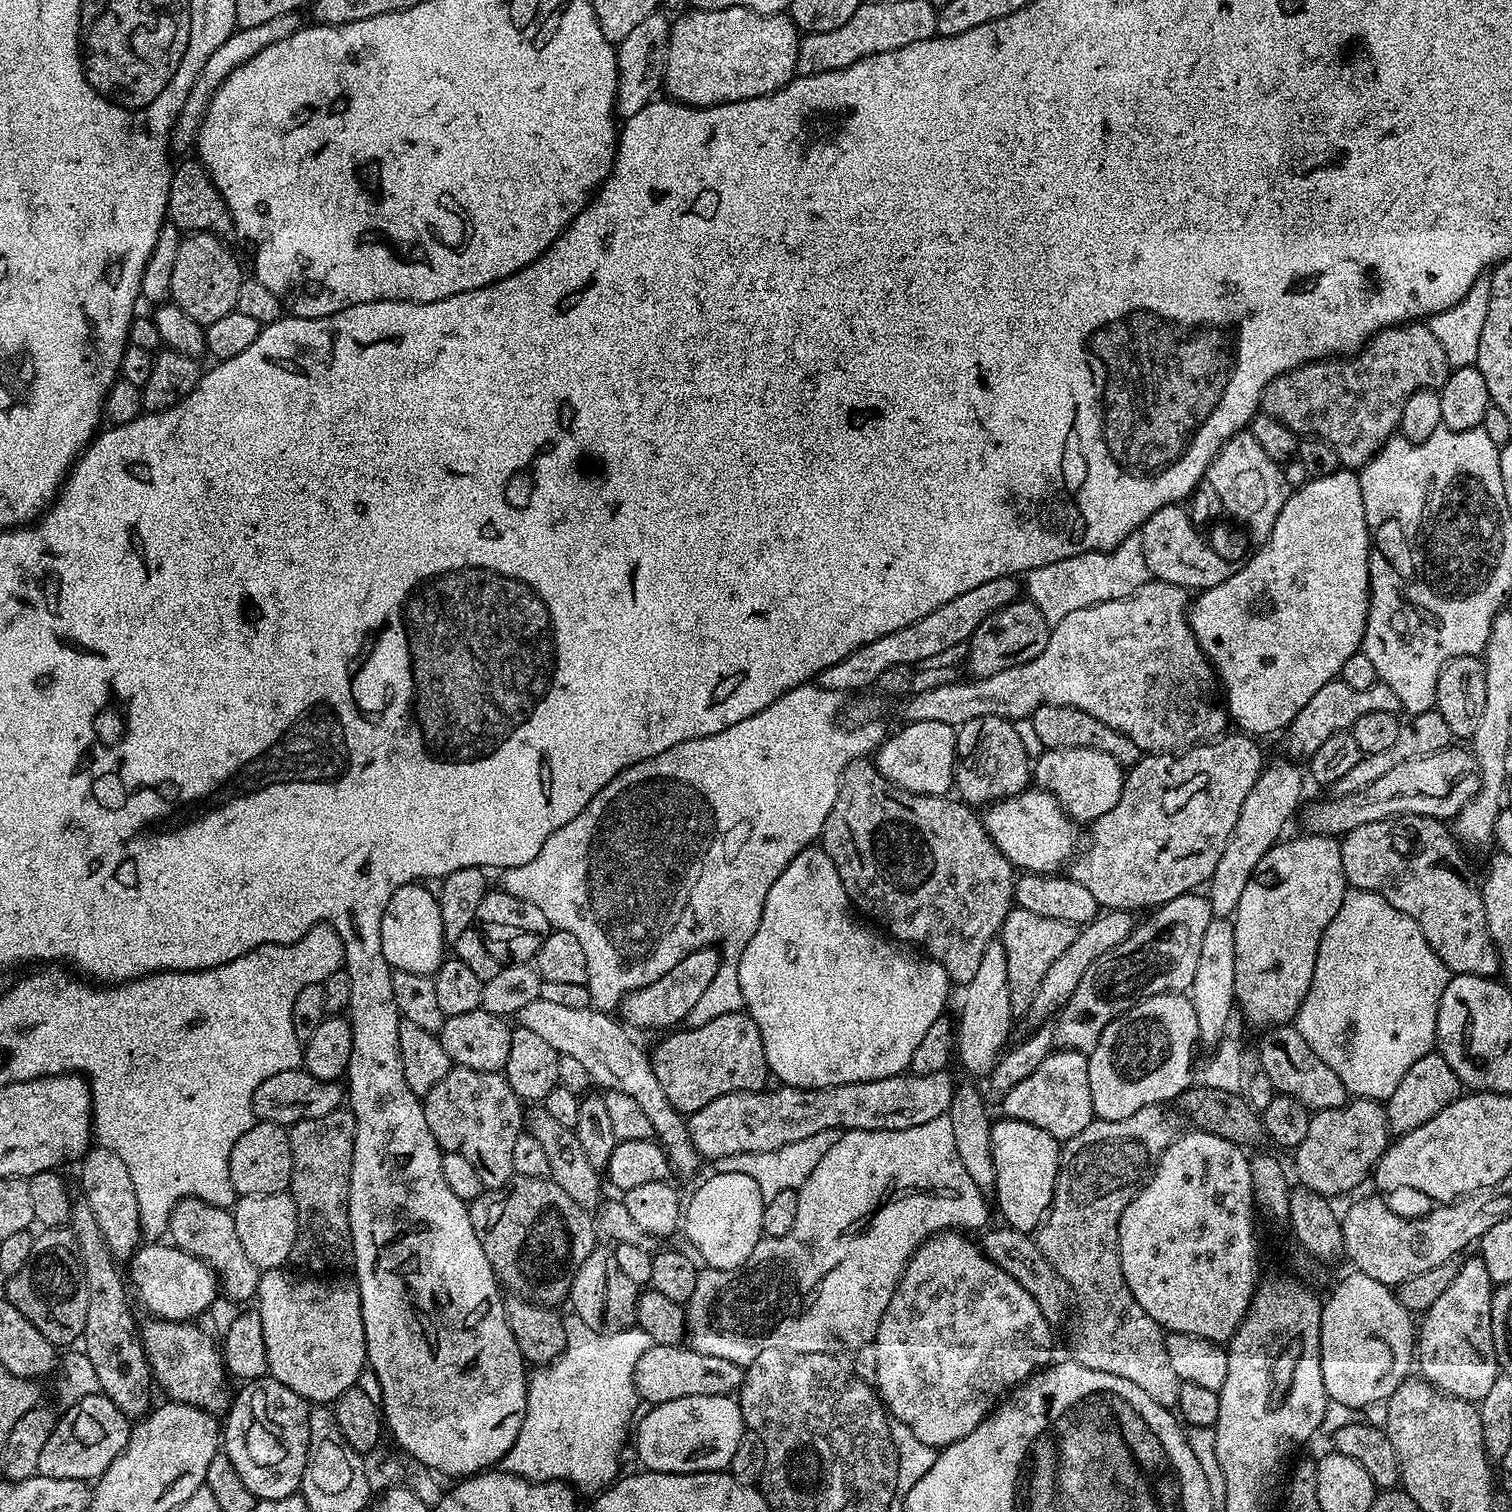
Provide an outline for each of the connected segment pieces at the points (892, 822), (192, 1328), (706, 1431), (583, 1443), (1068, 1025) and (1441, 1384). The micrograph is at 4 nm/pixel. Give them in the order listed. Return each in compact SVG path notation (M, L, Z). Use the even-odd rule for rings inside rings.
M861 758L851 760L846 766L838 786L838 798L834 798L834 806L826 818L822 833L823 850L830 858L830 862L834 862L834 870L838 870L838 878L842 878L842 886L846 890L849 901L857 909L860 907L869 916L869 918L867 917L869 921L877 920L881 924L879 927L889 937L895 938L905 945L915 946L925 956L930 956L933 960L938 961L946 970L949 981L953 985L957 984L957 986L968 984L970 978L974 978L974 973L977 972L979 964L982 963L982 954L986 954L986 946L993 943L1001 926L1004 925L1006 914L1014 906L1012 891L1016 885L1012 864L1002 854L1002 850L998 850L998 846L994 846L990 834L984 828L983 819L977 813L975 816L972 812L975 811L969 805L956 798L919 796L913 792L902 790L897 784L890 783L876 769L875 763L871 759Z
M148 1318L138 1328L138 1335L143 1344L145 1358L151 1369L155 1383L164 1387L169 1401L178 1404L198 1406L213 1414L227 1413L230 1407L228 1384L230 1377L224 1366L224 1353L199 1328L196 1322L168 1321Z
M735 1395L694 1398L674 1398L674 1402L651 1405L634 1428L636 1452L645 1469L650 1472L723 1472L742 1442L746 1425L740 1401Z
M575 1314L564 1316L564 1329L566 1346L560 1357L537 1367L533 1371L536 1373L528 1376L528 1397L522 1430L518 1430L514 1446L504 1455L502 1468L512 1476L521 1476L527 1480L563 1480L581 1493L599 1494L621 1475L620 1451L624 1448L624 1439L627 1436L629 1439L630 1425L637 1415L634 1366L638 1366L638 1358L642 1358L642 1354L652 1348L653 1342L635 1326L620 1332L596 1332Z
M1187 892L1184 896L1160 905L1149 916L1152 917L1142 921L1141 924L1139 921L1133 927L1132 933L1118 946L1106 950L1102 958L1094 958L1092 965L1086 969L1086 974L1082 974L1078 986L1074 986L1074 994L1070 994L1067 1004L1062 1008L1063 1015L1055 1021L1057 1024L1054 1024L1055 1039L1059 1043L1061 1040L1064 1048L1072 1048L1075 1052L1087 1054L1094 1046L1098 1046L1098 1038L1102 1038L1102 1030L1106 1030L1110 1021L1133 1008L1139 1000L1163 992L1184 994L1191 989L1194 970L1198 970L1198 953L1202 951L1202 934L1214 919L1207 895Z
M1472 1258L1472 1260L1463 1261L1460 1264L1458 1274L1454 1274L1454 1282L1450 1282L1450 1286L1446 1286L1446 1290L1438 1298L1438 1302L1434 1302L1434 1306L1430 1306L1428 1312L1423 1313L1421 1322L1418 1324L1418 1368L1420 1364L1419 1375L1423 1379L1427 1380L1433 1388L1440 1389L1441 1392L1446 1393L1447 1396L1457 1396L1463 1400L1471 1400L1478 1402L1482 1398L1485 1398L1486 1394L1490 1391L1498 1375L1498 1365L1496 1362L1496 1351L1494 1350L1494 1334L1492 1333L1492 1294L1494 1291L1494 1285L1490 1274L1486 1274L1486 1266L1478 1258Z

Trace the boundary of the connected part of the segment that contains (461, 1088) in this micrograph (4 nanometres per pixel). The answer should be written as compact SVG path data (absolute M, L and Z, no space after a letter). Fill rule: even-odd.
M454 1066L422 1098L424 1113L426 1114L426 1126L430 1126L430 1134L434 1134L436 1145L444 1152L462 1154L478 1170L485 1189L495 1190L508 1183L514 1175L514 1141L518 1134L525 1131L526 1112L522 1107L520 1097L514 1094L512 1087L499 1072L483 1072L482 1070L470 1070Z

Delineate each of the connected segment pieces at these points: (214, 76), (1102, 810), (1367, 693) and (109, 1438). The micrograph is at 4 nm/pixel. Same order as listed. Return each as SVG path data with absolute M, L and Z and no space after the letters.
M278 14L278 18L270 18L270 22L262 22L262 26L237 27L236 31L230 34L230 38L226 38L226 42L222 42L222 46L218 46L218 50L214 50L214 54L210 54L210 58L206 58L206 66L202 66L200 76L194 82L194 86L182 106L180 117L176 119L176 127L172 129L170 140L175 147L176 144L180 148L186 147L187 144L189 147L195 141L196 136L200 133L208 104L212 100L212 95L218 90L218 86L222 86L224 79L234 69L245 64L250 58L254 58L254 54L266 50L266 46L270 46L274 42L282 42L282 38L286 38L290 31L288 23L292 23L293 20L293 14Z
M1050 748L1034 764L1035 783L1052 795L1076 822L1091 822L1114 810L1122 794L1125 775L1125 769L1110 754L1102 754L1102 750Z
M1339 678L1326 682L1326 686L1322 686L1322 690L1318 690L1318 694L1314 694L1314 698L1310 698L1310 702L1306 702L1306 706L1302 706L1302 710L1298 710L1298 714L1288 724L1287 755L1292 758L1311 758L1314 750L1318 750L1318 746L1322 746L1330 734L1349 731L1352 724L1362 718L1362 714L1370 714L1373 710L1399 713L1401 707L1398 694L1394 694L1390 686L1379 682L1366 687L1366 690L1354 690Z
M106 1395L82 1398L75 1404L76 1420L68 1424L68 1436L52 1435L38 1457L38 1473L46 1478L70 1478L95 1482L108 1469L110 1462L126 1446L130 1420Z

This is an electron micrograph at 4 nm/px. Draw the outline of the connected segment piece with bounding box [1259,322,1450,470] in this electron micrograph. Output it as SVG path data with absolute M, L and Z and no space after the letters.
M1409 322L1406 324L1395 324L1392 328L1384 328L1376 333L1367 344L1358 352L1341 355L1339 358L1329 358L1326 360L1311 360L1308 364L1302 364L1299 368L1291 368L1289 372L1278 374L1276 378L1271 380L1262 390L1260 395L1259 411L1270 418L1278 418L1278 422L1282 422L1282 426L1290 426L1290 430L1294 430L1296 435L1301 438L1315 437L1317 440L1324 440L1332 447L1334 454L1338 454L1341 465L1348 470L1359 470L1365 464L1376 457L1380 453L1380 447L1392 436L1397 435L1398 429L1401 427L1404 419L1404 407L1406 406L1406 398L1410 398L1410 394L1414 394L1423 388L1431 388L1439 390L1446 382L1450 367L1447 362L1446 353L1442 348L1442 343L1431 333L1429 325L1424 322Z

